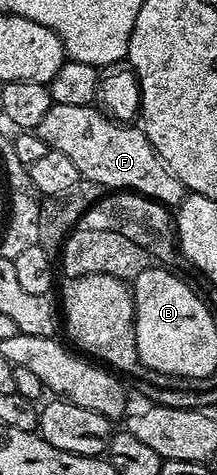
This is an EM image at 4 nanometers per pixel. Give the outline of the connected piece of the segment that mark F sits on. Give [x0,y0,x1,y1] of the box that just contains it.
[35,103,187,209]

